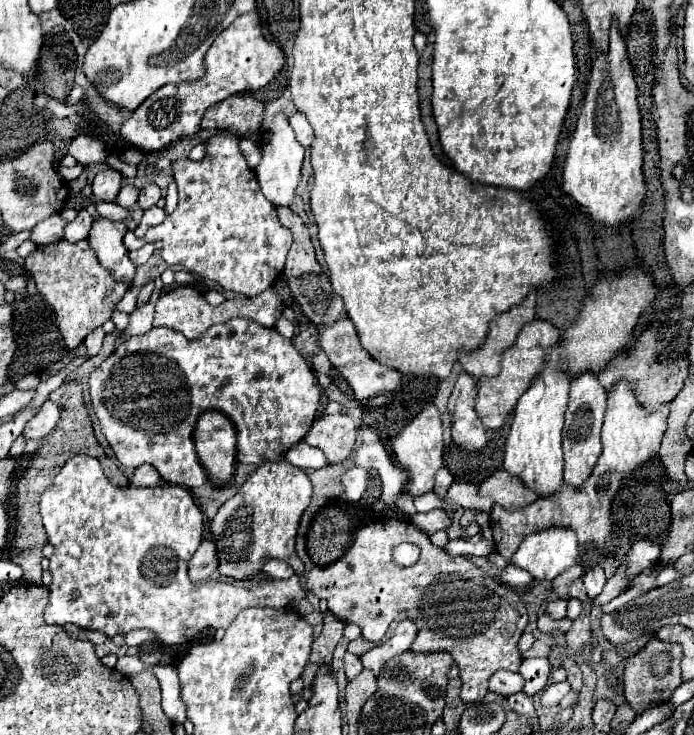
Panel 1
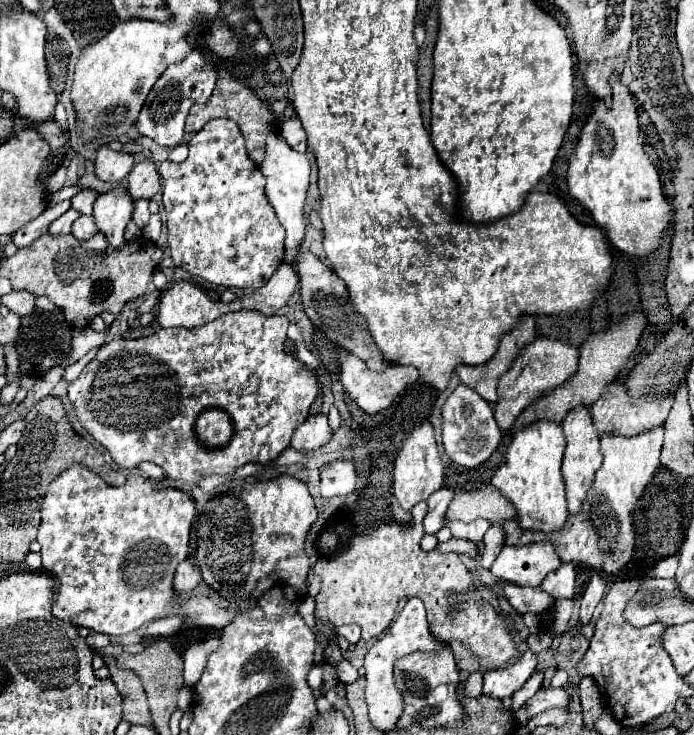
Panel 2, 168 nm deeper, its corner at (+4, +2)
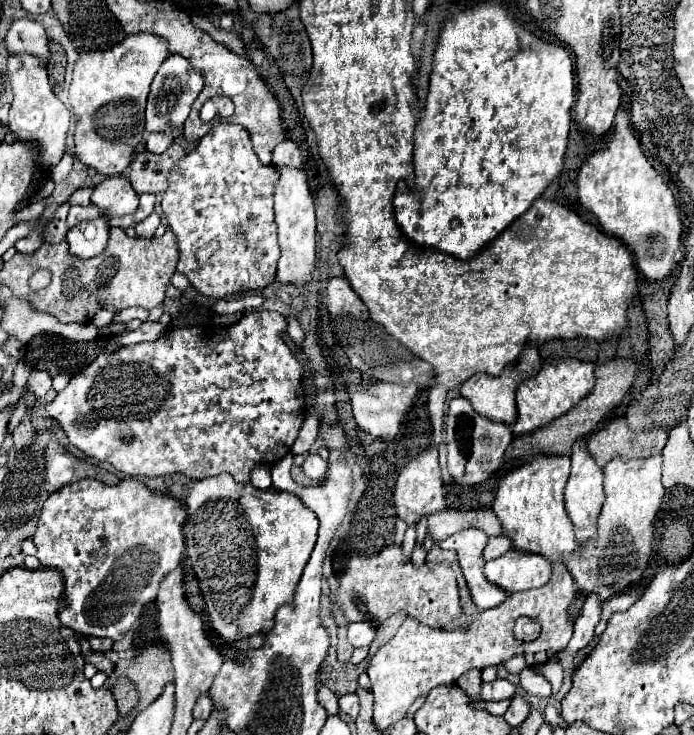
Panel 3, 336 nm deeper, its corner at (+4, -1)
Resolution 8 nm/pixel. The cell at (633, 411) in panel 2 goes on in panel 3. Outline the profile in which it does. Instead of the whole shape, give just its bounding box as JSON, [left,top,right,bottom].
[589,417,667,469]

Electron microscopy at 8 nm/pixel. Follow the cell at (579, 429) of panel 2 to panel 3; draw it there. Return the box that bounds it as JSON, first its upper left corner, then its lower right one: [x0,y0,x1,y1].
[565,439,603,543]

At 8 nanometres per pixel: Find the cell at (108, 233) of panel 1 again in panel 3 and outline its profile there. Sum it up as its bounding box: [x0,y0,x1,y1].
[91,175,139,219]

